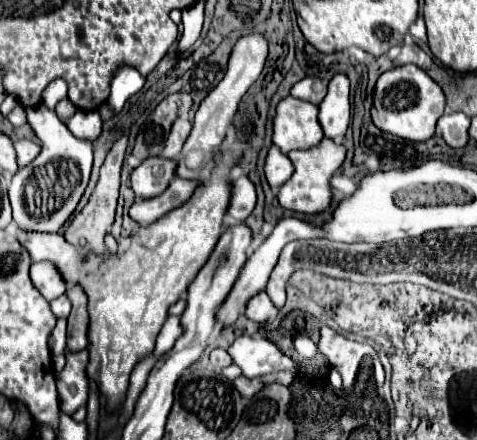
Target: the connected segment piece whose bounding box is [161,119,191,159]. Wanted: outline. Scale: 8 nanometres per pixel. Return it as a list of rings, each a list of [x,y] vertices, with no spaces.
[[[175,119],[161,157],[165,157],[165,159],[175,159],[175,157],[179,157],[185,141],[187,141],[187,137],[189,137],[189,133],[191,133],[191,123],[189,123],[187,119]]]

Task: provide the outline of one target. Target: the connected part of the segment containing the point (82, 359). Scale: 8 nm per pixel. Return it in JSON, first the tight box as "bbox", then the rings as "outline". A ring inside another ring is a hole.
{"bbox":[57,349,89,415],"outline":[[[83,349],[75,353],[65,353],[65,357],[67,365],[63,367],[63,371],[57,373],[57,391],[59,391],[61,409],[67,411],[67,415],[73,415],[81,405],[87,403],[89,351]]]}

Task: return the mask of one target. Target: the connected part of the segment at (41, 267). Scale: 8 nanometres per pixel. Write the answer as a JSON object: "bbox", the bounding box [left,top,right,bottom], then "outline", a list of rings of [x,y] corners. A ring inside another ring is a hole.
{"bbox":[31,261,65,301],"outline":[[[53,261],[33,263],[31,265],[31,281],[47,301],[53,301],[65,293],[63,275],[59,273],[59,269]]]}

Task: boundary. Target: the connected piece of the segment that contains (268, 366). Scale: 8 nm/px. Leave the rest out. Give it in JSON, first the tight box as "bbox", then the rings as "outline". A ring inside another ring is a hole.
{"bbox":[227,335,297,379],"outline":[[[241,335],[227,351],[233,357],[233,363],[239,365],[243,375],[249,379],[263,377],[281,369],[297,369],[291,357],[281,353],[275,343],[261,335]]]}

